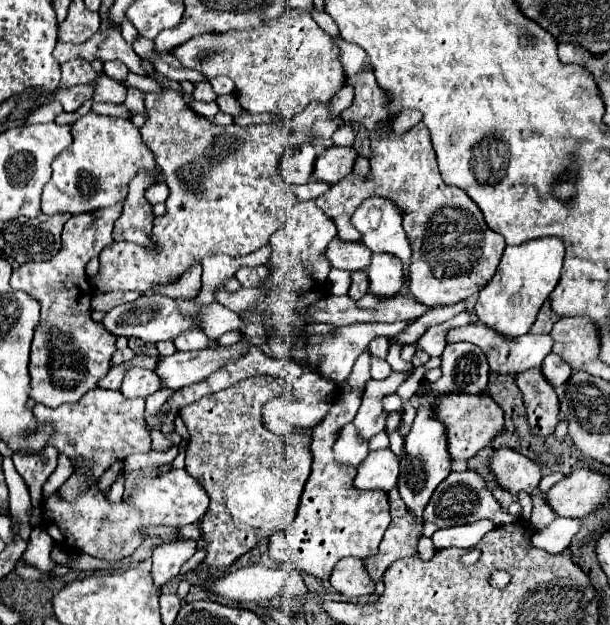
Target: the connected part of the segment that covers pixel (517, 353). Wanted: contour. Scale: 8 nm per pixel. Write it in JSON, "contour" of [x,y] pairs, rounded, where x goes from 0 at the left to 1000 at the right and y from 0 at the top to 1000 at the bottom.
{"contour":[[[769,518],[769,522],[756,522],[756,525],[743,525],[733,531],[733,547],[772,547],[782,550],[785,557],[802,557],[798,563],[798,579],[805,586],[808,595],[815,598],[851,598],[857,592],[887,586],[887,579],[893,576],[893,570],[903,563],[907,557],[907,541],[903,534],[857,534],[854,541],[828,541],[825,534],[815,534],[811,528],[805,528],[802,522],[792,518]]]}

